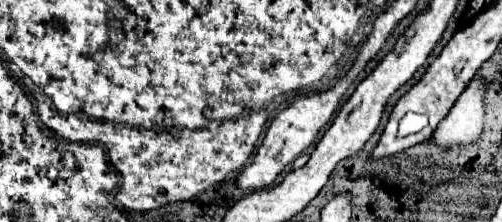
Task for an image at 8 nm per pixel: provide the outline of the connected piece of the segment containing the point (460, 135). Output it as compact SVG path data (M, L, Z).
M479 76L471 80L471 84L457 98L455 106L447 114L447 118L433 132L433 142L439 148L459 148L465 144L473 144L483 132L483 96L485 86Z

